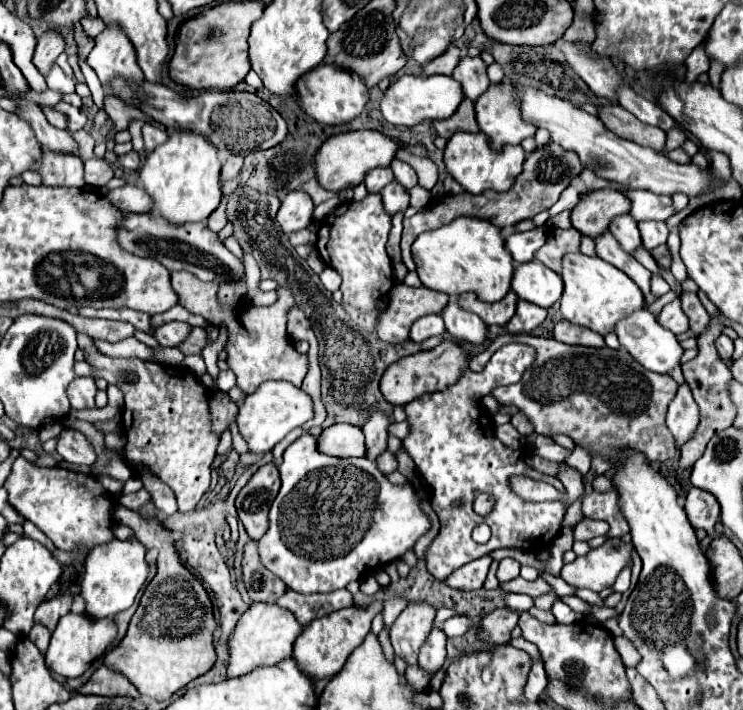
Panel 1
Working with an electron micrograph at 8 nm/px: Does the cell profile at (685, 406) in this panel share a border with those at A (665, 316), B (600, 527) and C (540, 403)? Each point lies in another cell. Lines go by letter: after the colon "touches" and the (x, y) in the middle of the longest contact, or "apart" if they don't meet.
A: apart
B: apart
C: touches (666, 423)

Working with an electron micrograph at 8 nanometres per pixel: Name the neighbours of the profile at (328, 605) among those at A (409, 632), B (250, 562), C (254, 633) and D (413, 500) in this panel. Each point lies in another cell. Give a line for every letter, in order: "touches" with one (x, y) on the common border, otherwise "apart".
A: apart
B: touches (281, 596)
C: touches (290, 612)
D: touches (315, 593)

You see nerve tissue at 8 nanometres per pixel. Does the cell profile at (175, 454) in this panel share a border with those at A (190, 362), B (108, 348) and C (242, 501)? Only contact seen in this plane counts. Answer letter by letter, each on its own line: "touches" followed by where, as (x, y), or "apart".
A: touches (190, 371)
B: touches (117, 356)
C: apart

